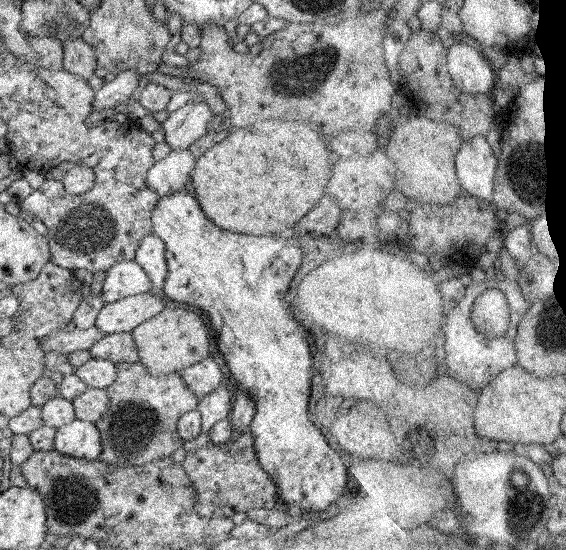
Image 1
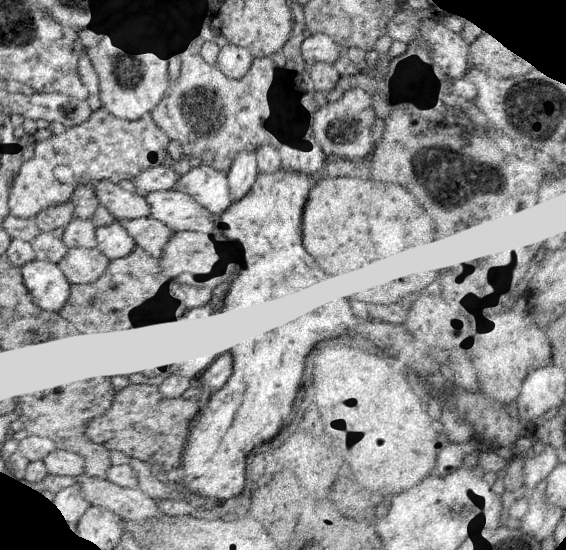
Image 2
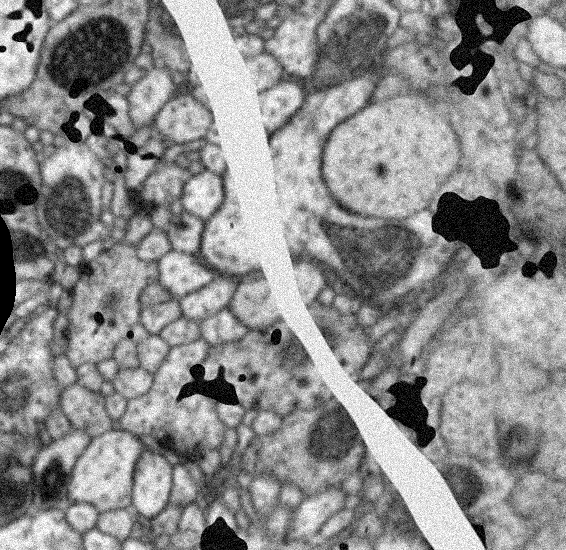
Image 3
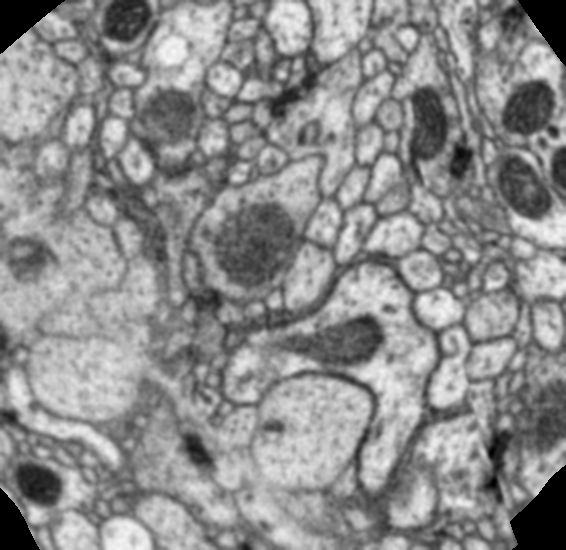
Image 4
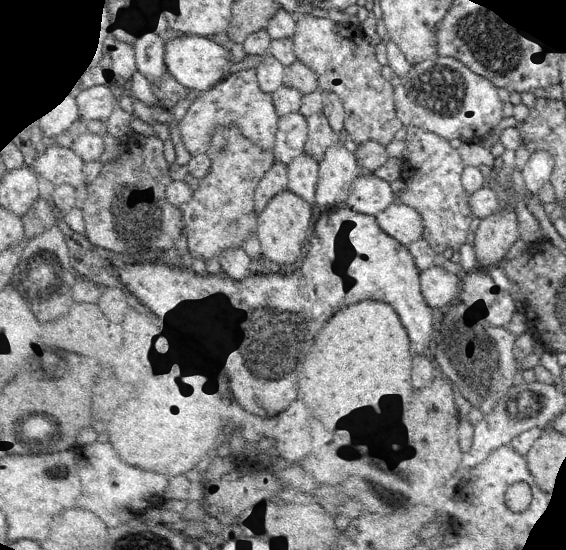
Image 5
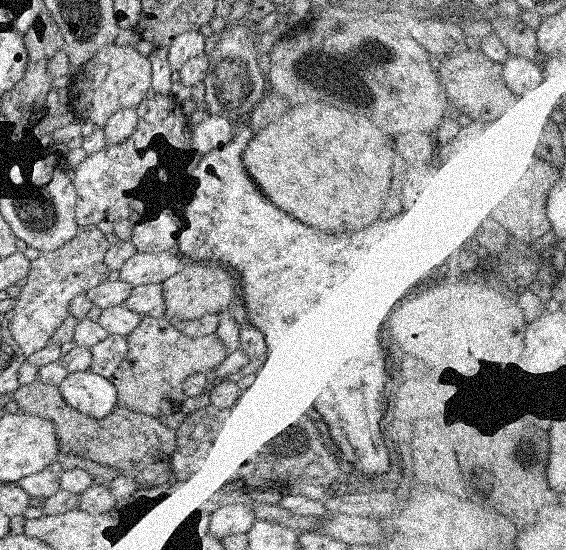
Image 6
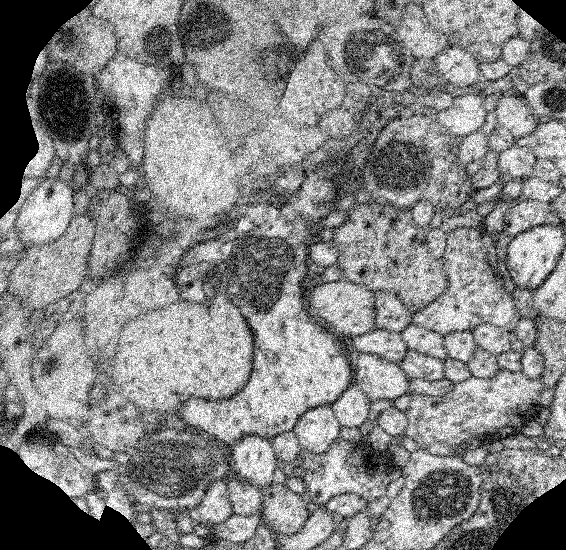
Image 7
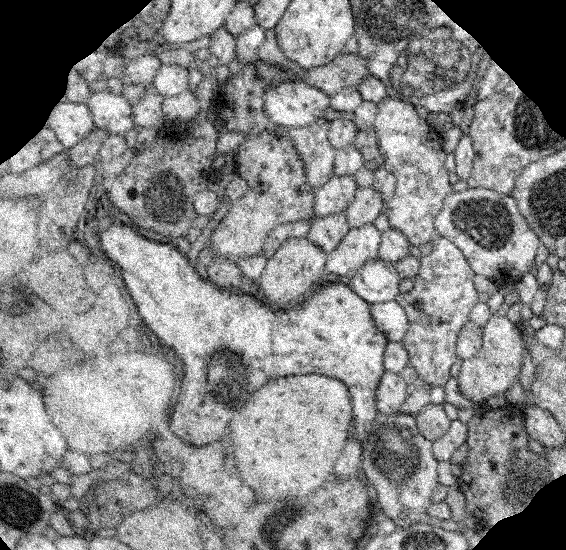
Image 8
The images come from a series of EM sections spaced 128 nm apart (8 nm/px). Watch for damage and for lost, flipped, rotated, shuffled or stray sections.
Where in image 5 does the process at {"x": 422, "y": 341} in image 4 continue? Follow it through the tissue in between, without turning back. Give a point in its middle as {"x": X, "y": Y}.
{"x": 259, "y": 330}

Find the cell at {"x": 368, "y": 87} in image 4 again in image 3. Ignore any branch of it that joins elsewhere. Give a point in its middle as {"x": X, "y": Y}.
{"x": 130, "y": 384}

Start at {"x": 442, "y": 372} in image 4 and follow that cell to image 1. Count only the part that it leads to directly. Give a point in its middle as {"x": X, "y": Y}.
{"x": 172, "y": 174}

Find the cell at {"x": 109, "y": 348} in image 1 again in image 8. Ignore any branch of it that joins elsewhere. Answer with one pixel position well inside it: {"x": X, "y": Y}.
{"x": 325, "y": 232}

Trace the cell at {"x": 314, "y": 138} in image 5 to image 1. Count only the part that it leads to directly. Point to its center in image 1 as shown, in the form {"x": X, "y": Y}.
{"x": 68, "y": 342}

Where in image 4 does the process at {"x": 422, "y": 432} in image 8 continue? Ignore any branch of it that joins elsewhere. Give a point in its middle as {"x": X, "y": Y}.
{"x": 487, "y": 360}

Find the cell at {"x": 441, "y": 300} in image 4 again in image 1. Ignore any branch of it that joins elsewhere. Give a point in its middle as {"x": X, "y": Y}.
{"x": 151, "y": 256}

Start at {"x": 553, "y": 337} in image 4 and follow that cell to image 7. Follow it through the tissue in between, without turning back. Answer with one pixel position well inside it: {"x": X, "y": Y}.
{"x": 319, "y": 525}

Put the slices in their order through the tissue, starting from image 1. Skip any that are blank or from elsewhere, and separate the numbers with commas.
1, 2, 6, 8, 5, 7, 3, 4

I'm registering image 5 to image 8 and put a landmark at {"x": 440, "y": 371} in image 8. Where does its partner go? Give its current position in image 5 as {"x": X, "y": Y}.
{"x": 461, "y": 241}

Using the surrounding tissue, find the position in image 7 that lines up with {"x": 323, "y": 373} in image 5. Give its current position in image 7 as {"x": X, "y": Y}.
{"x": 192, "y": 325}

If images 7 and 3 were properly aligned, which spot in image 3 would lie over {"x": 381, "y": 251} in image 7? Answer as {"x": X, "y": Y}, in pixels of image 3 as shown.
{"x": 281, "y": 363}

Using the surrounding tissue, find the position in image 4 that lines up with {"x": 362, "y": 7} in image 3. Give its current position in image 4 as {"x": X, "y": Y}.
{"x": 419, "y": 508}

